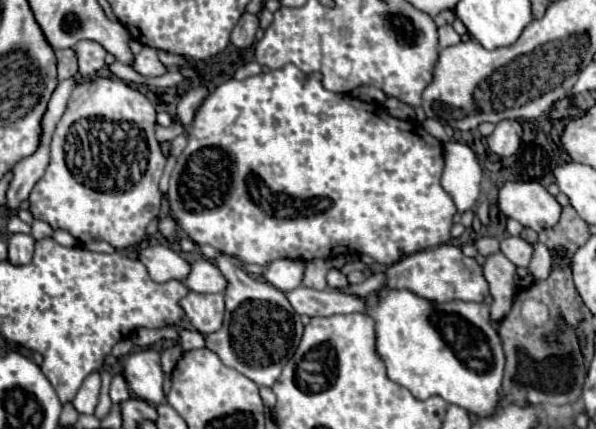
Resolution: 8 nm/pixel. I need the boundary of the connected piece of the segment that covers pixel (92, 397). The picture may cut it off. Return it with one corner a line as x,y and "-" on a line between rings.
88,377
86,383
82,383
82,389
76,393
72,405
78,413
94,413
96,403
98,403
98,389
100,389
100,379

